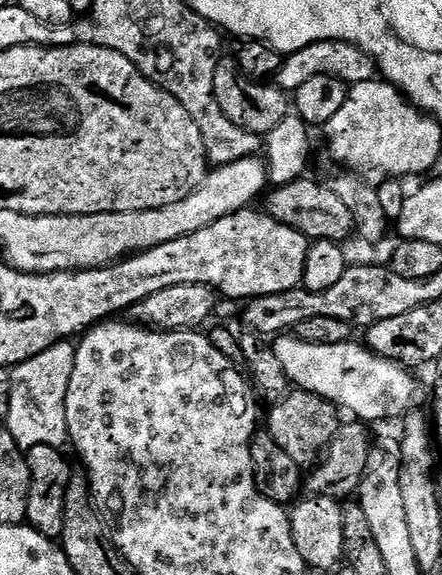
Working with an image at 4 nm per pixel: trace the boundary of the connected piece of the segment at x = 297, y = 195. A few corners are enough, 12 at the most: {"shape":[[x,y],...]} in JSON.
{"shape":[[305,175],[267,194],[268,216],[312,241],[347,242],[350,207]]}

